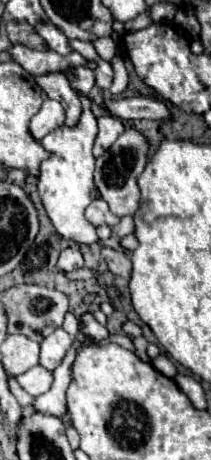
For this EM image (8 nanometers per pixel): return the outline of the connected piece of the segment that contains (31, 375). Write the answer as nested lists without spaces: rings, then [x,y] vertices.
[[[34,365],[26,373],[18,375],[16,381],[20,383],[20,387],[26,393],[30,393],[32,397],[38,397],[38,395],[46,393],[48,387],[52,385],[52,373],[50,371],[44,371],[44,367],[40,367],[40,365]]]

